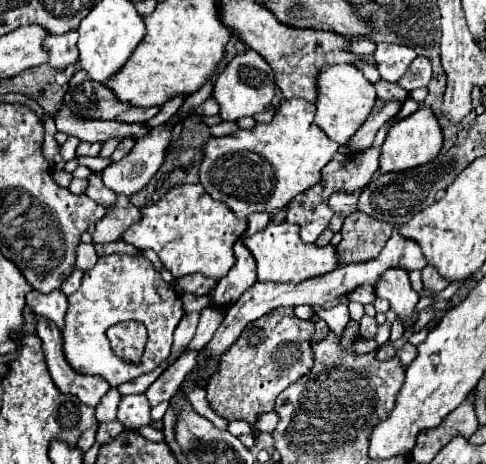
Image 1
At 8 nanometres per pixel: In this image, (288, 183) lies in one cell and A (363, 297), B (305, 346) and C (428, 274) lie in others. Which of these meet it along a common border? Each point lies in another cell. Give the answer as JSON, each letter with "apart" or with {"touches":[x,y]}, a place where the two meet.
{"A":"apart","B":"apart","C":"apart"}

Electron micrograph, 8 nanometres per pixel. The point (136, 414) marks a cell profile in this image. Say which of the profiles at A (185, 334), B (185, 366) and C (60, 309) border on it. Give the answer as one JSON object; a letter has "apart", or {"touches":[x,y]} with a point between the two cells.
{"A":"apart","B":{"touches":[147,400]},"C":"apart"}

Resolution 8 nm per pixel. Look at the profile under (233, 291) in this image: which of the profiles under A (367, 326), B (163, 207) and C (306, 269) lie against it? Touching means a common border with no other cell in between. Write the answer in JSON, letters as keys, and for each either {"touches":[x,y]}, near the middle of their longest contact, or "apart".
{"A":"apart","B":{"touches":[234,257]},"C":{"touches":[252,255]}}

